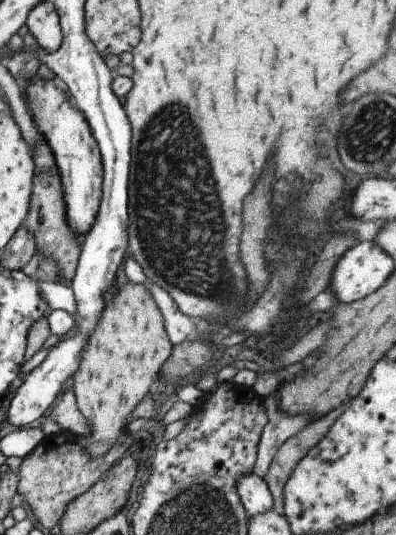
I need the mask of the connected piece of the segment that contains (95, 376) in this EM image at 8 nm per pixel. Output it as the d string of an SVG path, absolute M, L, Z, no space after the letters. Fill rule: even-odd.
M129 281L113 295L110 303L105 304L81 351L72 385L77 408L86 417L91 431L78 441L97 458L115 444L118 435L128 432L126 418L141 404L152 383L158 379L160 367L172 353L162 317L153 293L144 284Z

